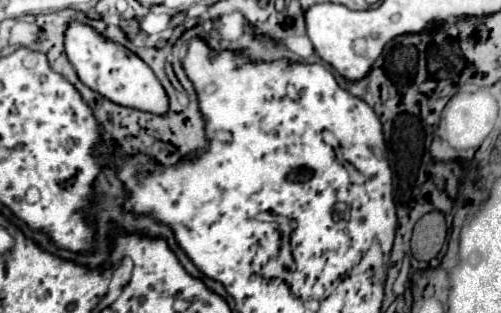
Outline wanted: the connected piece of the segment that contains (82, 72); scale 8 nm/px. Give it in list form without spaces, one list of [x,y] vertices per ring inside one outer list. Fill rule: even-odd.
[[[78,22],[70,24],[70,28],[66,30],[64,46],[66,46],[66,54],[72,66],[78,72],[78,78],[100,96],[112,100],[114,104],[128,106],[134,110],[144,110],[144,112],[152,112],[160,116],[168,112],[168,96],[166,96],[164,86],[154,76],[150,66],[144,64],[138,56],[134,56],[128,48],[108,42],[90,26],[78,24]]]

